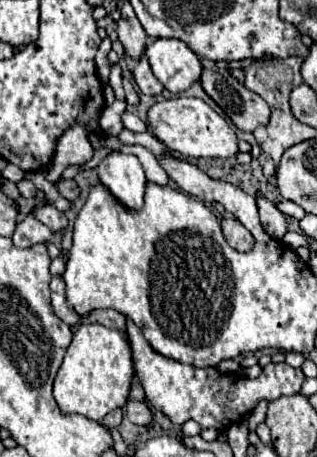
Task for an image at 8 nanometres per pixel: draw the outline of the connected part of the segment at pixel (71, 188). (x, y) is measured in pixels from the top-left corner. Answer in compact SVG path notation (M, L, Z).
M59 181L59 183L57 183L57 189L59 189L59 193L61 193L65 199L69 199L69 201L77 199L77 195L79 195L79 189L77 189L77 185L75 185L73 181Z

